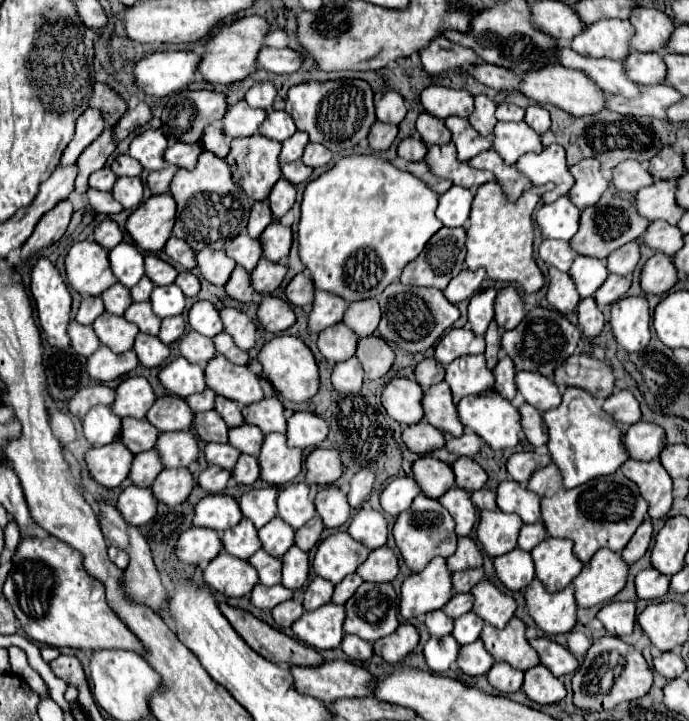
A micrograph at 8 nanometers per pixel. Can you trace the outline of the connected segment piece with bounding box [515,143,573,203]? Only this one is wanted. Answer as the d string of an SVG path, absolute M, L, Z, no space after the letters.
M553 143L553 145L545 147L539 155L527 153L527 155L523 155L523 159L519 159L515 163L515 167L533 185L555 183L555 187L543 195L543 203L553 203L555 199L567 195L569 189L573 187L573 177L567 169L565 151L561 145Z

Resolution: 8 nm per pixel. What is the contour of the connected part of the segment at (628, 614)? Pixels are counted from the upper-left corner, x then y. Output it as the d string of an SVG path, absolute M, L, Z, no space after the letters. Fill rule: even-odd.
M607 603L599 613L597 619L603 623L607 633L615 637L629 635L635 625L635 603Z

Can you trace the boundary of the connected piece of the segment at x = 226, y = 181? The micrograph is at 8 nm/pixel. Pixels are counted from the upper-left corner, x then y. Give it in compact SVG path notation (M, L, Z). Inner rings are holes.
M203 151L203 155L199 155L199 163L193 171L179 169L175 173L169 193L177 203L173 233L175 237L183 239L193 251L201 251L203 247L211 245L215 247L217 243L227 243L247 229L253 201L233 183L229 165L209 151Z

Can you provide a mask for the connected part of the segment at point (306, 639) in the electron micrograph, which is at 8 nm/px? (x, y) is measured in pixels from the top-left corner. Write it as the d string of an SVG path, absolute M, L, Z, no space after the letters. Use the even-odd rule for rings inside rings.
M327 603L315 611L305 611L291 629L299 641L313 649L335 649L343 639L343 619L345 609Z

